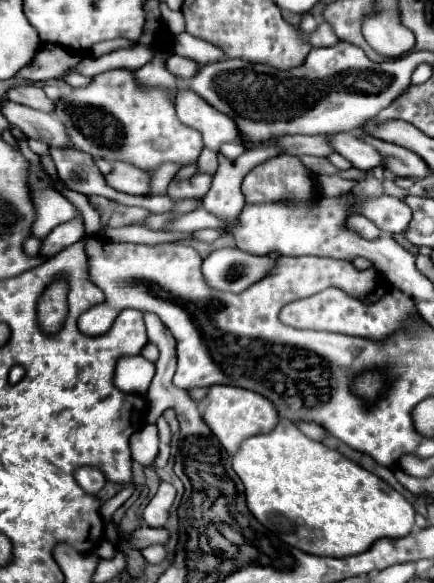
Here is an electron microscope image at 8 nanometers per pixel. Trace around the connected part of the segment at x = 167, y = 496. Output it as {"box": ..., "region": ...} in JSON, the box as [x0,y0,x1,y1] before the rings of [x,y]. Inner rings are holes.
{"box":[144,481,176,527],"region":[[[162,481],[154,499],[144,509],[144,523],[148,527],[162,527],[168,521],[174,497],[176,497],[176,489],[170,483]]]}

